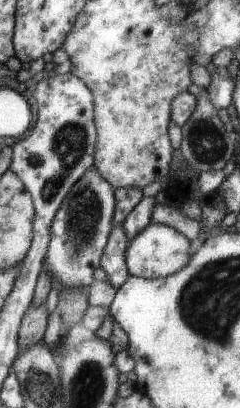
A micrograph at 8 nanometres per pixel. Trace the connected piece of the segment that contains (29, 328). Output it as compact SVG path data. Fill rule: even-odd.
M45 304L27 307L18 328L17 333L17 354L23 352L25 348L42 342L47 318L47 308Z

